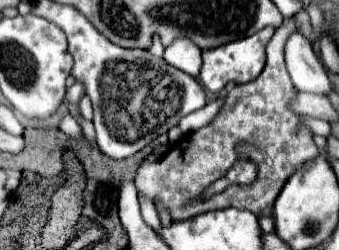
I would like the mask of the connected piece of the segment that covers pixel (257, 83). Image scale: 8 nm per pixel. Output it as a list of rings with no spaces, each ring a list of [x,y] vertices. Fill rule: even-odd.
[[[284,18],[282,26],[276,28],[266,48],[268,60],[262,74],[248,84],[234,86],[226,94],[222,110],[210,124],[182,136],[182,140],[176,142],[170,152],[166,152],[156,162],[144,160],[140,164],[134,178],[138,194],[150,198],[152,202],[160,202],[170,212],[174,222],[182,222],[192,216],[226,206],[234,206],[240,210],[246,208],[256,216],[272,216],[274,200],[278,198],[290,174],[294,174],[294,170],[298,170],[298,166],[302,166],[306,158],[314,158],[314,154],[318,154],[310,128],[302,122],[302,116],[290,108],[292,100],[296,98],[296,86],[292,84],[286,70],[284,44],[294,30],[296,20]],[[238,158],[256,162],[258,178],[252,184],[232,184],[218,196],[212,196],[204,202],[188,204],[190,200],[198,198],[206,186],[210,186],[230,170],[230,160]]]

